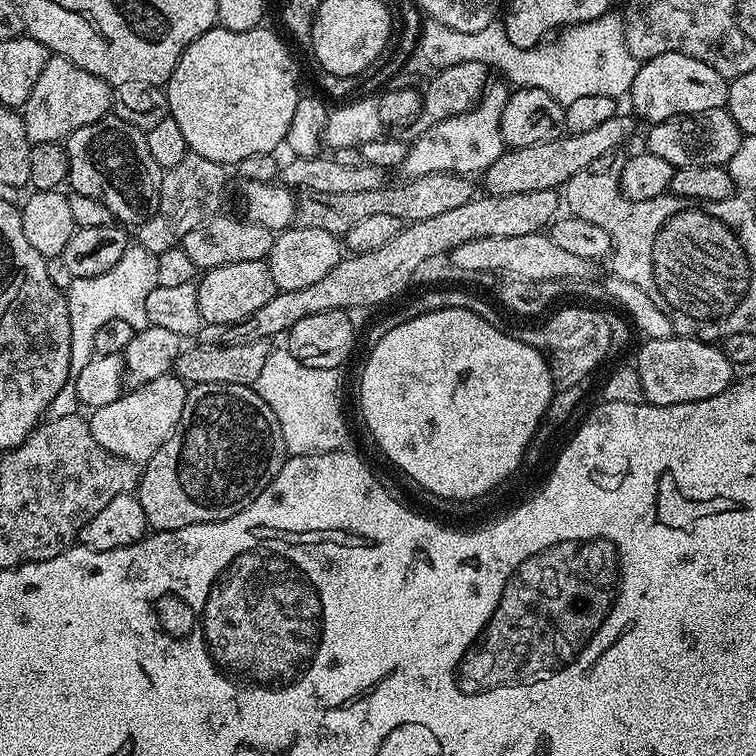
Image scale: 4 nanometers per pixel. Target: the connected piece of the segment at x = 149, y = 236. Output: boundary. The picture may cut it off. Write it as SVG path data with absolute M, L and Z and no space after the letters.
M188 152L177 166L167 169L160 187L158 210L150 220L137 227L139 247L160 255L168 249L179 247L195 226L217 215L224 198L225 172L223 165L202 158L197 152Z

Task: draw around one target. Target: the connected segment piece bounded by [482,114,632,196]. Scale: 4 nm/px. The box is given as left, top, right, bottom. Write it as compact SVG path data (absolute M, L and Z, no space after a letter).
M617 114L610 122L602 122L595 130L586 130L583 134L561 134L550 142L538 142L534 146L508 148L498 162L490 162L490 166L482 173L483 191L489 196L502 194L527 194L530 190L560 190L578 170L586 170L590 162L598 162L598 158L617 151L616 147L631 134L632 128Z

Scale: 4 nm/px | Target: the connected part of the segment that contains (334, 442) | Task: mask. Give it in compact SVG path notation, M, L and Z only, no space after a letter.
M287 347L269 351L266 366L258 374L255 390L274 410L282 430L285 449L293 456L315 456L318 452L338 452L348 440L348 420L344 417L344 380L340 368L302 366Z

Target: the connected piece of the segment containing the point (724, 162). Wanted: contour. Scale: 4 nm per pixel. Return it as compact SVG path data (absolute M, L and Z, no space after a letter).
M727 107L666 118L666 122L653 124L647 130L649 132L646 151L656 154L665 162L670 162L670 166L677 169L682 166L702 166L703 164L727 166L730 158L738 154L738 146L742 139L738 122L734 122Z

